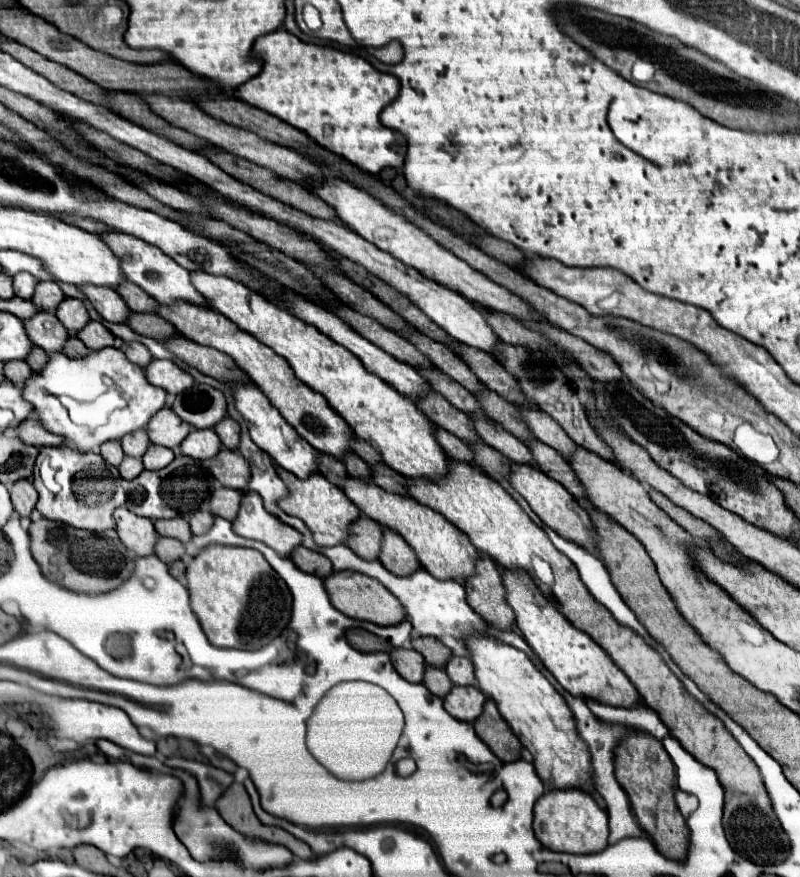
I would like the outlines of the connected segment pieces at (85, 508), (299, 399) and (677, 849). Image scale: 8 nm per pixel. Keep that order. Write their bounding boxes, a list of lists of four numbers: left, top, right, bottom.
[[35,446,125,532],[167,300,353,458],[615,730,687,860]]

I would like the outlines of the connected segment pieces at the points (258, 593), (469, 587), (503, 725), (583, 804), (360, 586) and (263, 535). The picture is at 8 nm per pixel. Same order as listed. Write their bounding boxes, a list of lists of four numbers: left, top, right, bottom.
[[187,544,291,650],[465,556,515,630],[473,700,521,762],[535,788,609,854],[323,570,405,626],[233,492,301,556]]

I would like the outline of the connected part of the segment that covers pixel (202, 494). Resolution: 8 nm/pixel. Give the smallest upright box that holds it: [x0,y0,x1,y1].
[127,456,213,518]

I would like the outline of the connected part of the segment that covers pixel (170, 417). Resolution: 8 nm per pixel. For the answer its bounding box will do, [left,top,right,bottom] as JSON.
[147,408,193,450]

